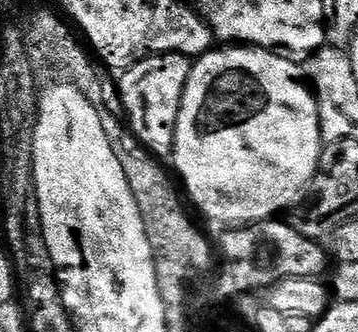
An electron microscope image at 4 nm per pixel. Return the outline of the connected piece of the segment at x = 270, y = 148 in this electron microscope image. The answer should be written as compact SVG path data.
M223 48L212 49L192 65L191 75L185 84L185 92L181 100L181 112L175 129L175 152L173 163L179 169L183 182L187 185L186 197L195 201L195 206L207 218L215 222L224 222L227 228L242 228L256 222L266 222L274 219L286 206L294 207L304 197L311 181L319 172L319 159L323 156L323 133L319 127L319 105L314 93L306 81L301 77L301 70L294 66L290 57L279 52L272 52L262 48Z

